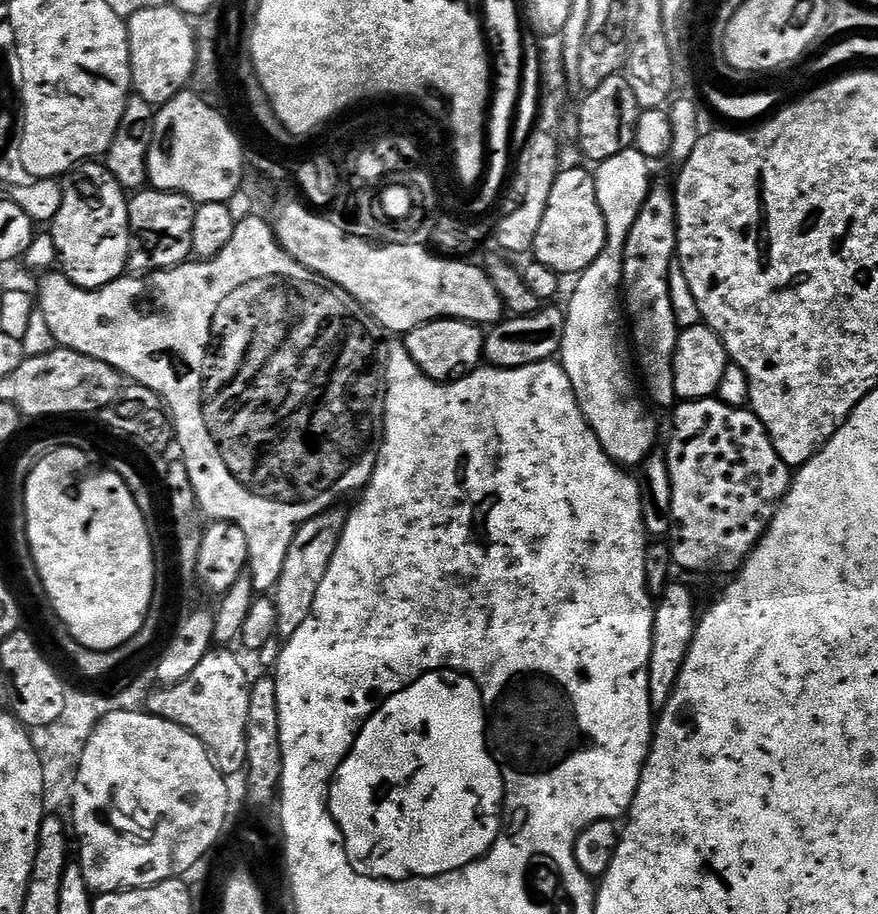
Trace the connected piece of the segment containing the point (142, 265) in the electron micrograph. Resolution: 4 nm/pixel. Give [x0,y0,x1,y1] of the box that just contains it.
[128,187,195,274]

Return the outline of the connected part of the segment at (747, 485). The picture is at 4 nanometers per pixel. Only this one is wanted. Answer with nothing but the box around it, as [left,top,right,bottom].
[666,398,790,577]

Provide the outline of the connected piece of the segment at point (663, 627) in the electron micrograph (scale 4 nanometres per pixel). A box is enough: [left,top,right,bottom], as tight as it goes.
[650,581,698,713]

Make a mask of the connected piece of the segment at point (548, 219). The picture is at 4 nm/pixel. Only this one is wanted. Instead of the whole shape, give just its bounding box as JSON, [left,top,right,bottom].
[531,167,608,277]

